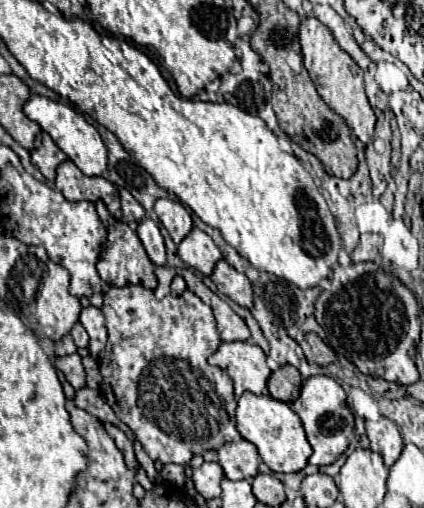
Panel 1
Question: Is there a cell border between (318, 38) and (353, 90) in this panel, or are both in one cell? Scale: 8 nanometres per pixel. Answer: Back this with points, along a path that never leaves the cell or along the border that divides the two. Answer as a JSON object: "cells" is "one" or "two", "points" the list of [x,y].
{"cells":"one","points":[[336,62]]}

